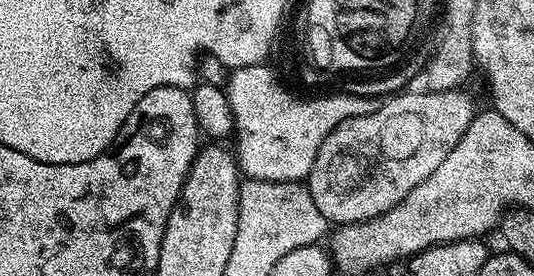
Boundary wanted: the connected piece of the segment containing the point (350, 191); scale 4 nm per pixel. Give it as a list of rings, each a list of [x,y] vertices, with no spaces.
[[[468,90],[413,91],[386,98],[374,111],[340,122],[315,157],[307,186],[330,224],[362,223],[394,208],[435,173],[477,112]]]

